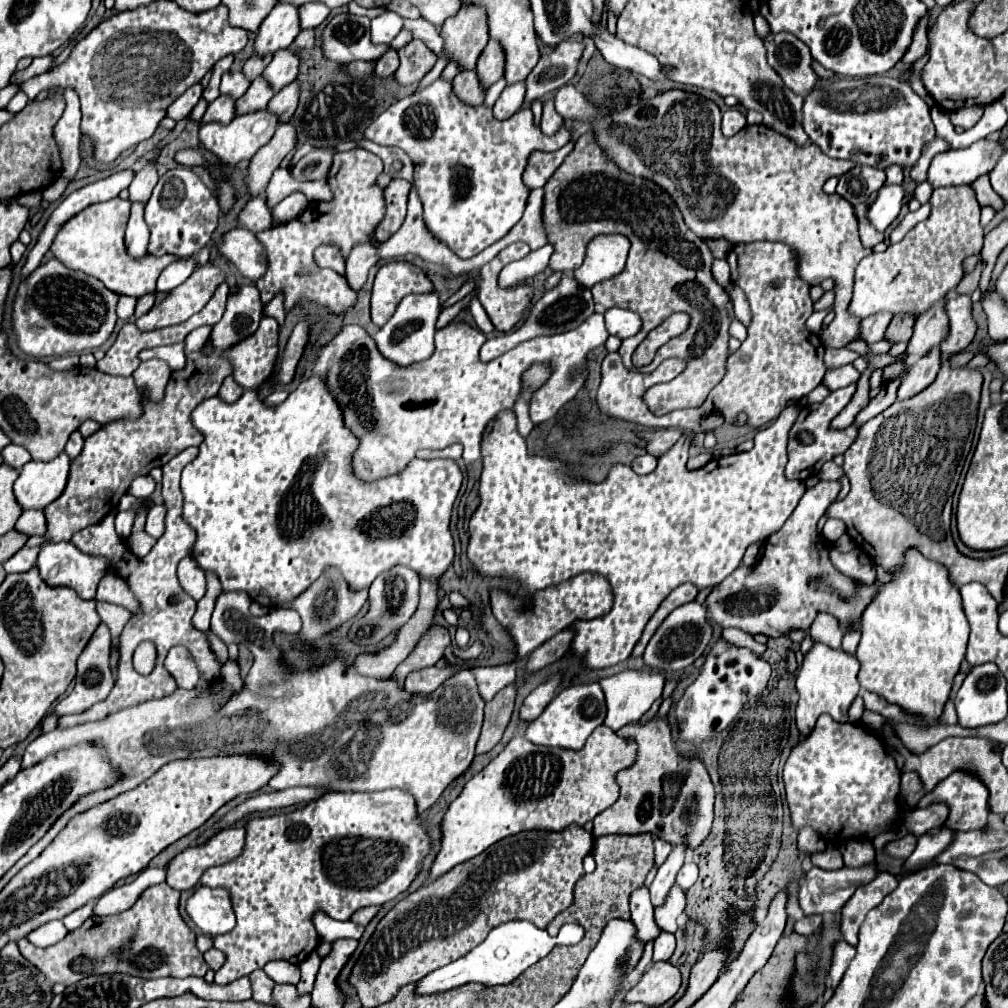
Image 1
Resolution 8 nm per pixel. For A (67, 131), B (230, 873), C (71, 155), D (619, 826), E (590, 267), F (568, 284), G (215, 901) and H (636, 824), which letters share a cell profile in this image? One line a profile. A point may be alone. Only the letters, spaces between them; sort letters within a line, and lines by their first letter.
A C
B
D H
E
F
G

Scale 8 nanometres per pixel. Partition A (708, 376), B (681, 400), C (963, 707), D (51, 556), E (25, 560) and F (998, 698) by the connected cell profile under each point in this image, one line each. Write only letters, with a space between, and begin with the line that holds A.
A B
C F
D
E

